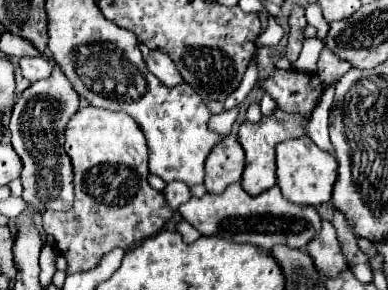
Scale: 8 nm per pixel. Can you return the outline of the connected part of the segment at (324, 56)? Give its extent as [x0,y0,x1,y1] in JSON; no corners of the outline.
[317,49,353,85]

